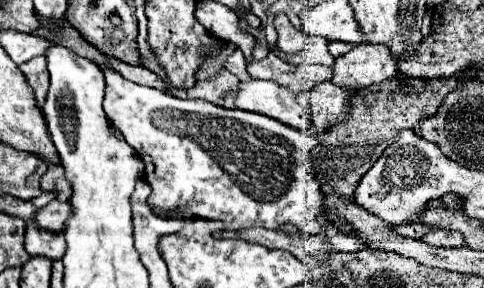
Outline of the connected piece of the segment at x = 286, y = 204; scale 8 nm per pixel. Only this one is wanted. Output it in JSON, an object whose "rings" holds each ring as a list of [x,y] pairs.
{"rings":[[[103,70],[105,72],[105,100],[103,100],[103,108],[107,112],[107,116],[115,122],[115,126],[123,132],[125,140],[139,152],[143,164],[145,164],[145,180],[151,184],[151,196],[147,198],[149,204],[157,204],[159,208],[171,208],[175,210],[177,216],[189,218],[189,216],[203,216],[203,218],[211,218],[211,220],[221,220],[222,229],[235,229],[241,231],[251,228],[251,226],[263,226],[263,228],[275,228],[283,222],[293,222],[297,226],[303,228],[305,234],[311,234],[311,228],[319,228],[319,224],[315,222],[315,216],[321,212],[323,206],[323,178],[319,178],[319,174],[315,172],[313,164],[311,164],[311,150],[317,146],[317,136],[313,132],[303,132],[297,130],[293,126],[287,126],[275,118],[269,118],[265,114],[257,114],[257,112],[247,112],[247,110],[227,110],[221,106],[215,106],[209,100],[189,100],[189,98],[177,98],[171,94],[165,94],[157,88],[149,88],[149,86],[139,86],[131,80],[125,80],[123,76],[119,76],[113,70]]]}

